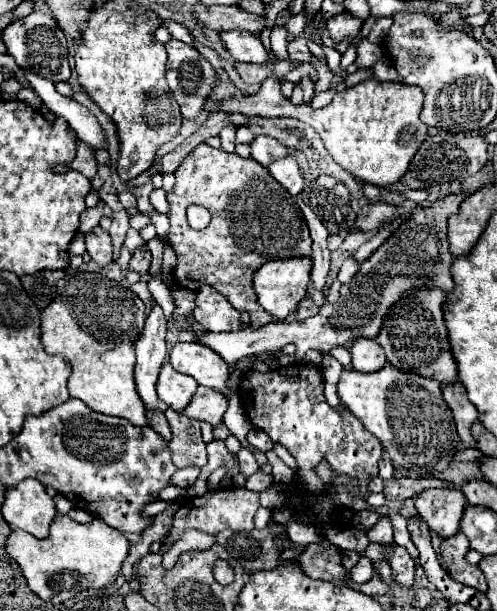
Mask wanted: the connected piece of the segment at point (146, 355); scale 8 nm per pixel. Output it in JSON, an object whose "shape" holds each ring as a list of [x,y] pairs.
{"shape":[[[154,305],[152,313],[146,319],[146,327],[136,341],[136,367],[134,367],[134,381],[136,391],[146,407],[146,411],[166,411],[168,407],[156,399],[156,375],[160,371],[160,365],[164,363],[168,351],[164,343],[164,335],[168,331],[168,321],[160,309],[160,305]]]}

